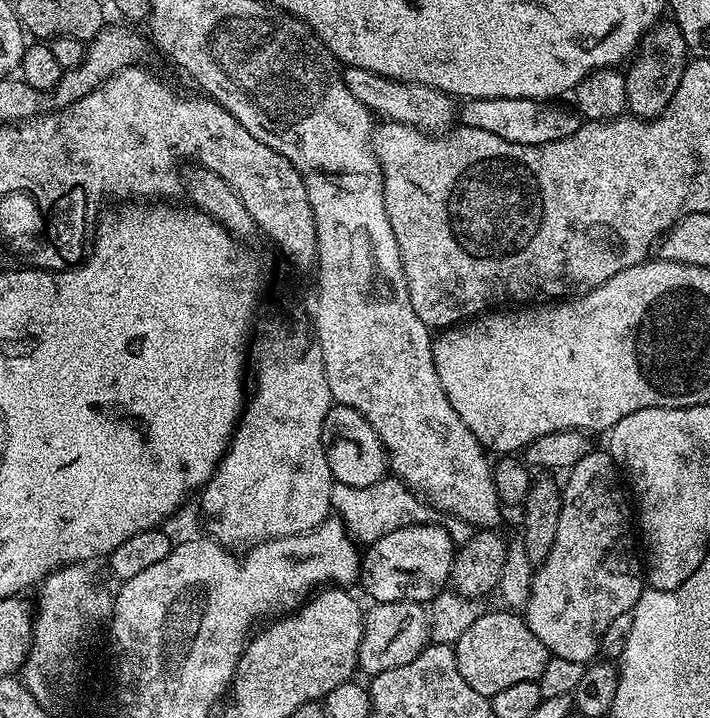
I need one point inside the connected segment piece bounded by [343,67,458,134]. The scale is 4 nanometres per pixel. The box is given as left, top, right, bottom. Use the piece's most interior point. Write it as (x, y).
(397, 101)

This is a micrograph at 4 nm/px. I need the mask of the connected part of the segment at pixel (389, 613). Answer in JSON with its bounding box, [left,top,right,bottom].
[356,600,430,677]

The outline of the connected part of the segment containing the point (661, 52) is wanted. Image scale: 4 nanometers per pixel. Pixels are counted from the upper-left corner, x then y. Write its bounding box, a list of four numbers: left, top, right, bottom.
[624,22,690,120]

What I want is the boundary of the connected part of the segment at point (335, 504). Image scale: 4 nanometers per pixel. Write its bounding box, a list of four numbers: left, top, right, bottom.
[332,478,434,546]

